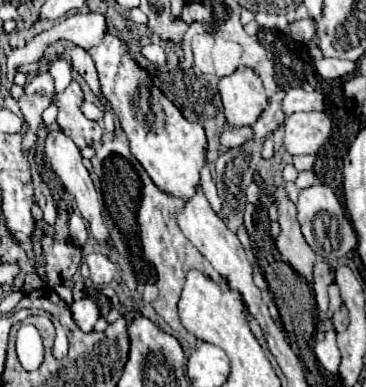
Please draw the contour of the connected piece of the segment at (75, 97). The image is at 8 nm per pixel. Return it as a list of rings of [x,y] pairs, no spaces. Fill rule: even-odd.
[[[73,80],[67,90],[63,94],[55,94],[53,102],[59,106],[59,116],[57,116],[57,124],[61,126],[61,130],[73,138],[73,142],[79,148],[91,146],[93,142],[101,140],[103,128],[93,122],[87,120],[81,112],[81,100],[83,100],[83,92],[79,88],[79,84]]]

